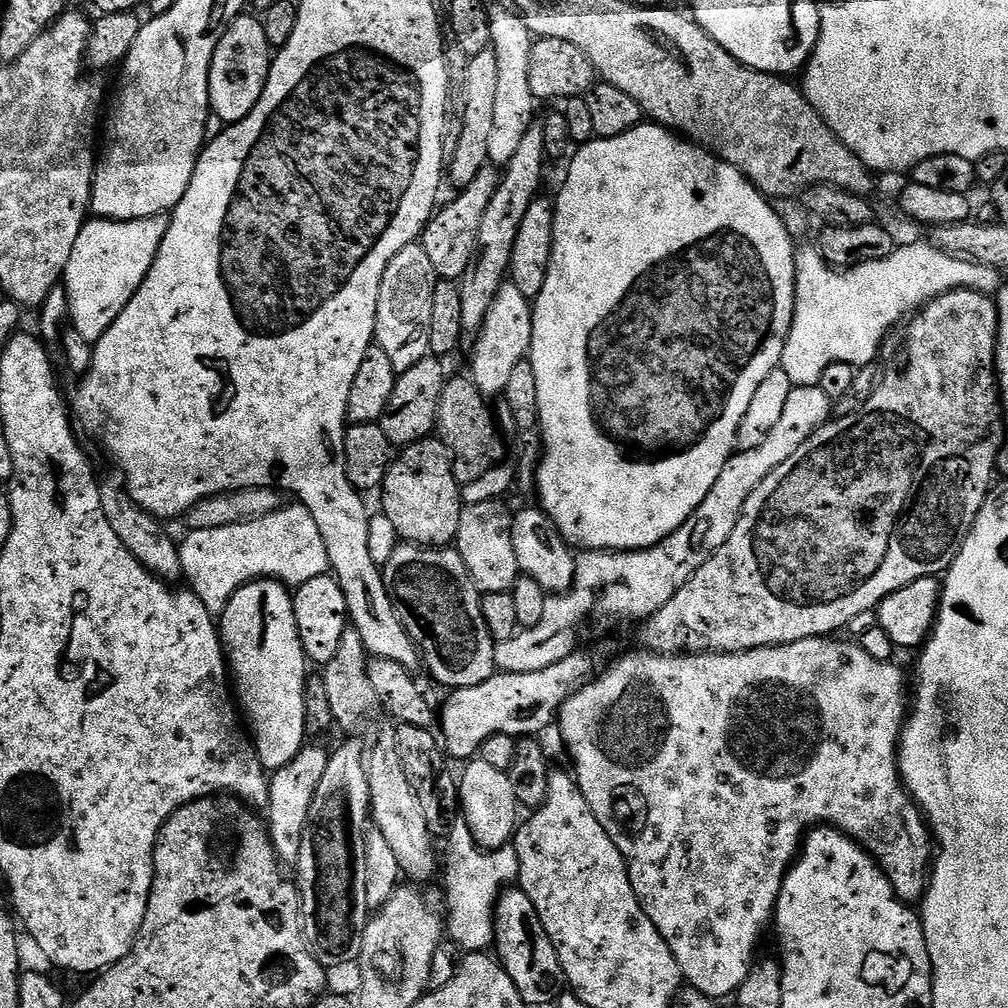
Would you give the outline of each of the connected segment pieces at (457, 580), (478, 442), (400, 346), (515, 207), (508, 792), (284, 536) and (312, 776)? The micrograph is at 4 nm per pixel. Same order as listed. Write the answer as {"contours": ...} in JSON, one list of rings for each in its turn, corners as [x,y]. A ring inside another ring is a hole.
{"contours":[[[[402,542],[394,550],[394,558],[390,558],[390,562],[386,562],[386,566],[382,570],[384,573],[384,585],[392,599],[394,610],[398,614],[398,618],[402,622],[402,626],[410,634],[410,638],[416,644],[416,649],[420,651],[422,657],[423,667],[428,667],[428,672],[440,684],[445,684],[448,690],[455,690],[458,688],[469,688],[470,686],[478,686],[478,682],[486,682],[486,678],[495,676],[498,669],[496,667],[496,646],[497,641],[492,639],[490,630],[486,626],[486,618],[482,618],[482,606],[480,605],[480,597],[482,595],[476,583],[472,580],[470,570],[466,570],[466,562],[462,562],[460,553],[456,551],[455,547],[449,546],[447,548],[421,548],[419,544],[409,544]]],[[[467,375],[456,376],[445,383],[438,406],[435,435],[446,446],[452,459],[452,473],[461,486],[478,482],[486,470],[494,467],[492,443],[496,440],[496,428],[492,425],[494,412],[488,409],[489,401]]],[[[413,242],[406,245],[386,266],[386,274],[382,274],[382,286],[378,290],[378,310],[376,311],[376,335],[375,343],[394,362],[394,370],[399,374],[410,370],[418,362],[422,362],[424,357],[429,355],[430,346],[430,317],[432,307],[434,307],[434,286],[438,277],[434,266],[430,263],[430,257],[426,250],[419,243]]],[[[532,123],[530,130],[526,130],[526,135],[522,137],[514,158],[510,158],[510,162],[503,169],[494,190],[494,198],[490,198],[486,206],[486,214],[482,214],[482,222],[478,226],[476,255],[472,257],[472,265],[459,281],[462,294],[462,326],[465,333],[479,333],[492,301],[506,283],[510,254],[514,250],[514,238],[518,238],[518,229],[522,226],[522,217],[530,208],[530,202],[534,202],[541,195],[540,183],[544,180],[544,164],[546,165],[545,146],[542,123]]],[[[478,758],[467,761],[463,768],[464,773],[459,773],[458,776],[460,807],[462,818],[470,826],[470,834],[474,834],[474,838],[484,850],[507,845],[515,837],[518,827],[518,805],[508,773],[497,770],[495,766],[489,766]]],[[[292,502],[289,508],[282,506],[274,514],[266,514],[266,518],[214,530],[191,530],[187,535],[178,544],[182,580],[213,618],[223,614],[239,588],[255,580],[279,580],[285,586],[299,586],[326,572],[318,522],[299,502]]],[[[305,746],[298,755],[290,758],[290,762],[286,762],[286,766],[271,773],[268,782],[266,823],[272,849],[276,851],[281,865],[295,865],[298,854],[302,854],[302,834],[306,830],[306,818],[310,814],[314,794],[318,794],[318,782],[322,782],[322,774],[326,774],[329,755],[329,749]]]]}

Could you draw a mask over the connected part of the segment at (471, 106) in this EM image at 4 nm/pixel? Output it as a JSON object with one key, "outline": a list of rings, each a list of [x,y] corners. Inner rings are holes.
{"outline":[[[483,52],[465,64],[468,65],[464,68],[464,121],[460,124],[460,136],[455,137],[456,149],[446,168],[447,179],[452,179],[457,189],[474,182],[481,170],[489,167],[490,129],[494,123],[494,102],[498,91],[498,58],[495,52]]]}

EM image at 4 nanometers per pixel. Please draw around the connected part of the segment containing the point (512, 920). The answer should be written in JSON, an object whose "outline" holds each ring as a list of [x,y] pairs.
{"outline":[[[519,886],[509,887],[500,893],[499,900],[495,903],[493,930],[495,955],[506,970],[506,974],[510,974],[510,982],[518,986],[518,994],[522,994],[522,998],[530,1006],[555,1005],[566,984],[564,971],[558,962],[554,942],[550,942],[550,934],[546,934],[542,918],[538,918],[538,910],[534,910],[534,902],[526,898],[526,894]]]}

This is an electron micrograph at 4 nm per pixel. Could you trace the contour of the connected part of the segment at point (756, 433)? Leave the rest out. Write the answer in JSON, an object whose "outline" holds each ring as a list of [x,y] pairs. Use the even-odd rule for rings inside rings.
{"outline":[[[931,242],[901,243],[886,258],[857,264],[847,270],[837,270],[827,264],[819,251],[801,251],[796,258],[796,309],[780,367],[766,374],[762,386],[758,386],[754,402],[750,402],[750,410],[746,410],[746,418],[740,423],[736,452],[754,450],[754,446],[766,442],[766,434],[770,434],[778,418],[782,418],[782,406],[786,406],[793,386],[819,385],[826,366],[831,364],[863,366],[873,363],[881,355],[884,337],[905,318],[919,313],[924,305],[942,294],[953,292],[955,288],[996,294],[1001,283],[1000,269],[962,256],[951,256]]]}

